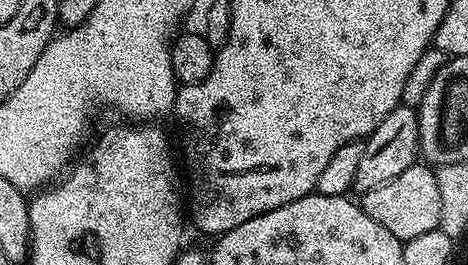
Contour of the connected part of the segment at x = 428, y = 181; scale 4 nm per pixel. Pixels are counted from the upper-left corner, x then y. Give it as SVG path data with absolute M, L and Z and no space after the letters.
M426 164L404 168L396 180L388 180L388 184L380 184L380 188L372 188L361 195L360 205L368 216L372 216L372 220L376 220L376 224L388 228L388 232L392 232L392 236L401 242L416 240L416 236L424 236L424 232L432 232L440 227L440 184L437 173Z

